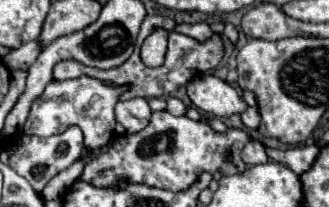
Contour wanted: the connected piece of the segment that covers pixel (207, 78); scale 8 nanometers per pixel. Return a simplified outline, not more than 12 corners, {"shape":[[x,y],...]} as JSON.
{"shape":[[212,74],[187,83],[190,101],[214,117],[248,107],[232,85]]}

